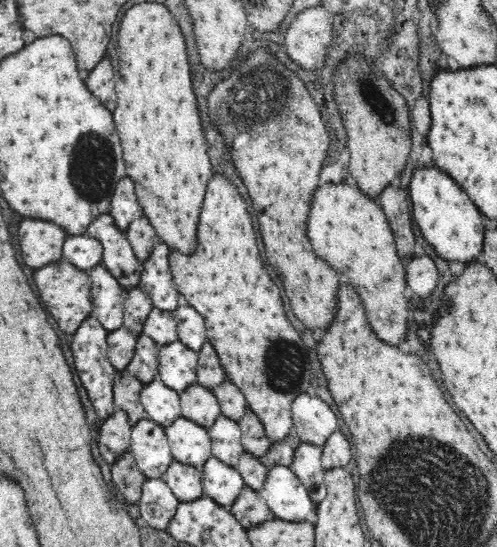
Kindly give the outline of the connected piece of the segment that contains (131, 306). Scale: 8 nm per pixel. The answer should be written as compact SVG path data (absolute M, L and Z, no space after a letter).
M138 286L127 288L123 325L131 330L131 334L138 337L142 334L145 320L153 307L152 299L141 288Z

